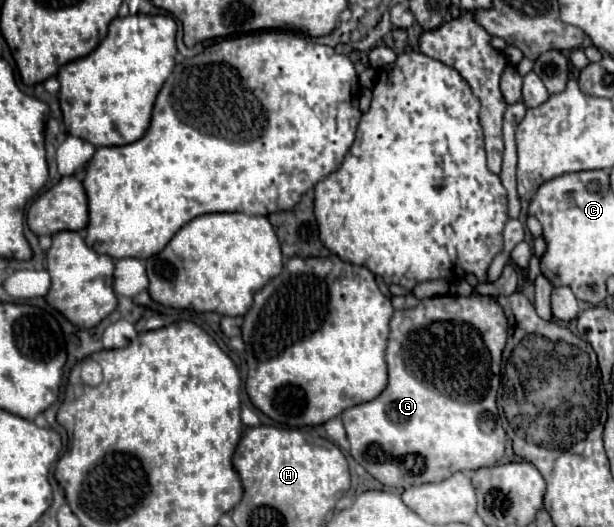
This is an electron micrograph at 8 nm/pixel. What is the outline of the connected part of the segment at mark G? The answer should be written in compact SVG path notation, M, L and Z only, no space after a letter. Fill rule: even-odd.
M474 294L470 298L464 296L438 296L438 298L426 298L422 300L416 308L408 310L396 310L392 320L390 320L390 340L388 340L388 350L386 350L386 362L388 362L388 386L386 390L364 404L352 406L342 412L342 422L350 440L350 454L352 458L364 466L378 482L386 486L416 486L416 484L426 484L426 482L442 482L448 476L452 476L458 470L478 470L484 466L494 466L502 456L504 456L504 446L506 446L506 432L502 424L498 422L498 410L496 410L496 392L500 386L500 362L502 362L502 348L506 344L508 336L508 320L498 306L496 300L488 296Z

